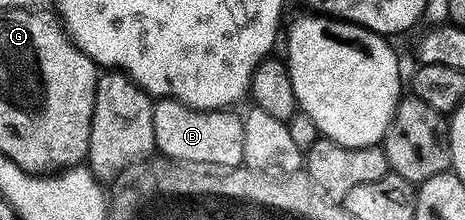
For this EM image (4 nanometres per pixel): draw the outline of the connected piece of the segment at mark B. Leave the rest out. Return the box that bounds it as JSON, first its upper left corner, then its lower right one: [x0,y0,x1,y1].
[153,99,244,169]

